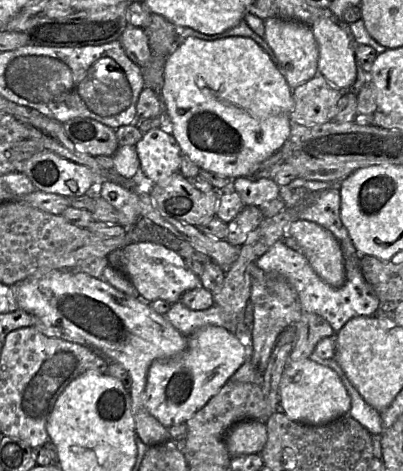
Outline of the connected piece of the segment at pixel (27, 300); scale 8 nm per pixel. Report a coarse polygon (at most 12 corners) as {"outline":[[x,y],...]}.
{"outline":[[52,270],[19,309],[83,337],[129,373],[137,438],[168,430],[143,406],[150,365],[187,337],[149,302]]}

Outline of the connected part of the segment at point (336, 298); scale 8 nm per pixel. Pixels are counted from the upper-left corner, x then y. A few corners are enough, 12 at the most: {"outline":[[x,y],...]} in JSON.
{"outline":[[279,240],[257,260],[284,277],[303,312],[335,333],[354,317],[374,316],[381,301],[357,261],[346,281],[329,285],[303,252]]}

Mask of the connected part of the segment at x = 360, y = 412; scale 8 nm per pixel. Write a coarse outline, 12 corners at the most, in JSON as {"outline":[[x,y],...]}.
{"outline":[[335,359],[314,360],[340,377],[351,398],[347,415],[371,435],[381,434],[380,413],[363,399]]}

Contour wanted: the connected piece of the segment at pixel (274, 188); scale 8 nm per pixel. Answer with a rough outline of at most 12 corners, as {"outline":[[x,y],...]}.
{"outline":[[232,179],[245,205],[263,207],[279,198],[273,179]]}

